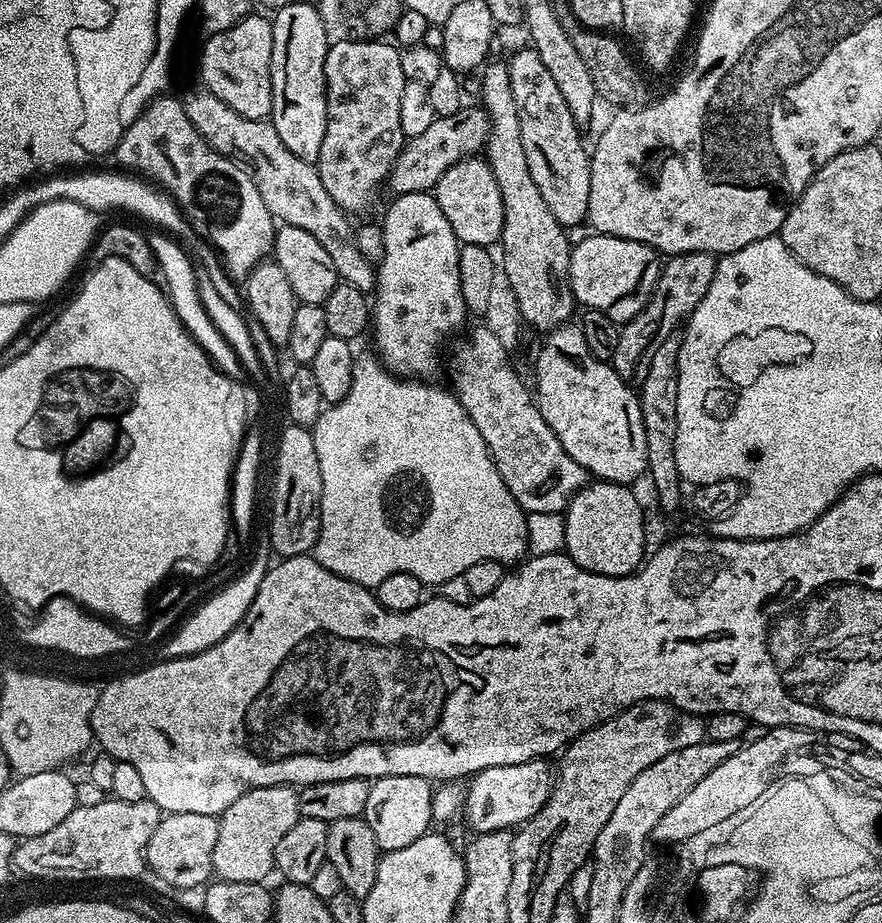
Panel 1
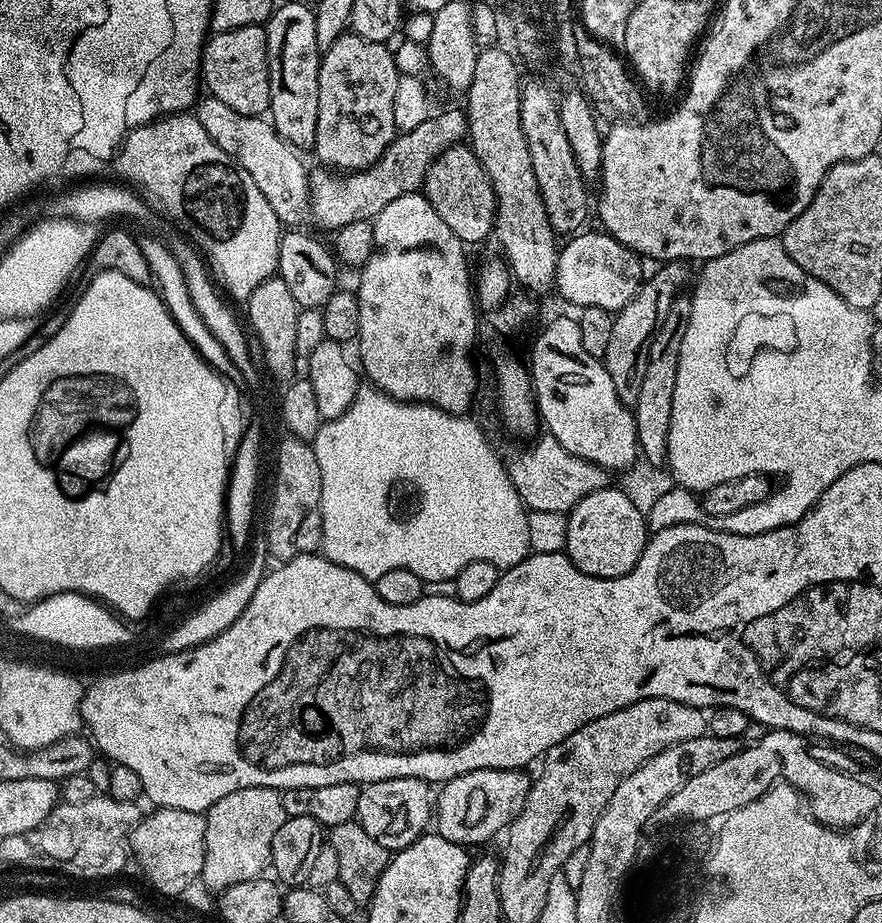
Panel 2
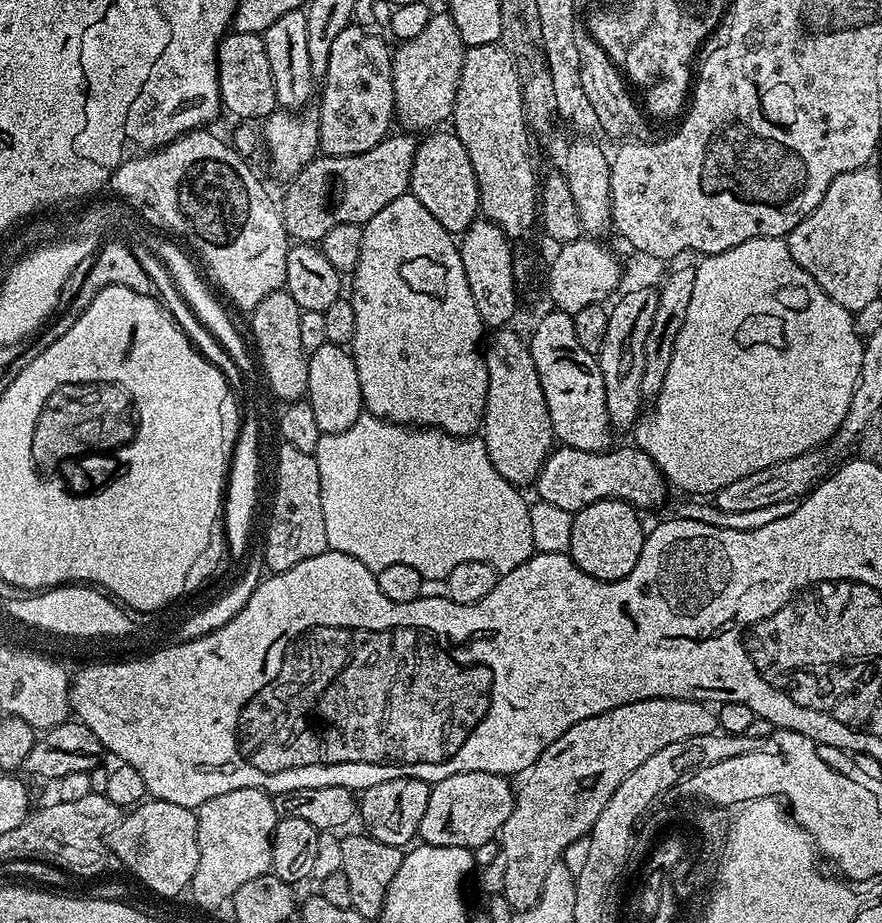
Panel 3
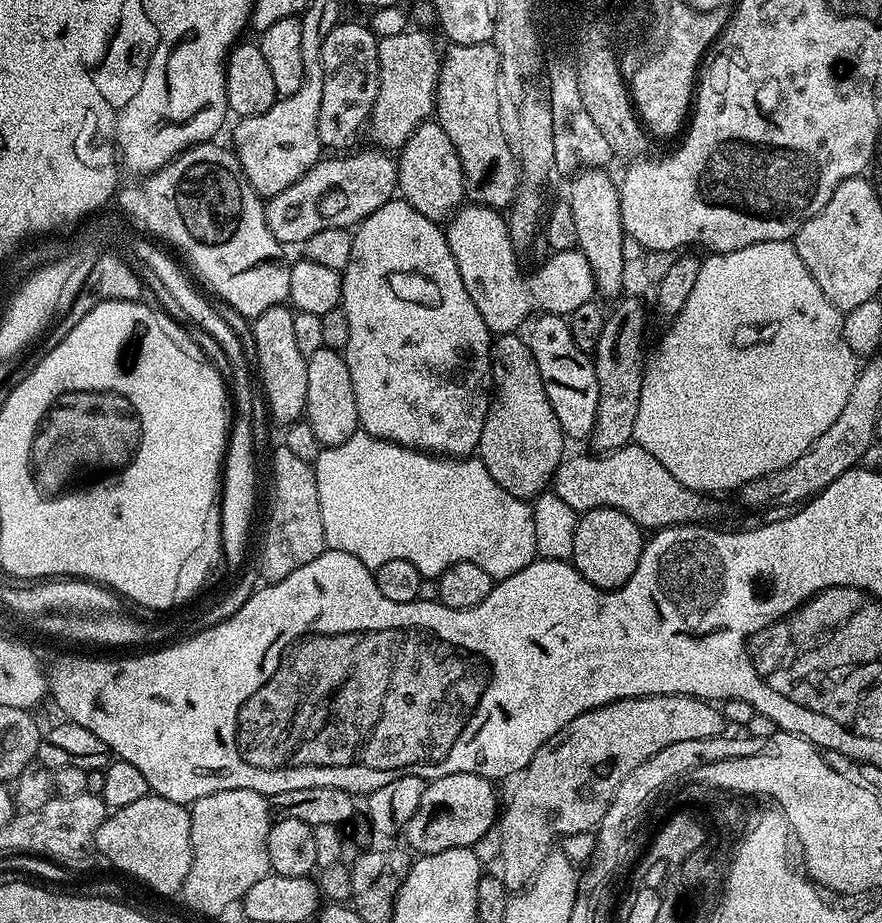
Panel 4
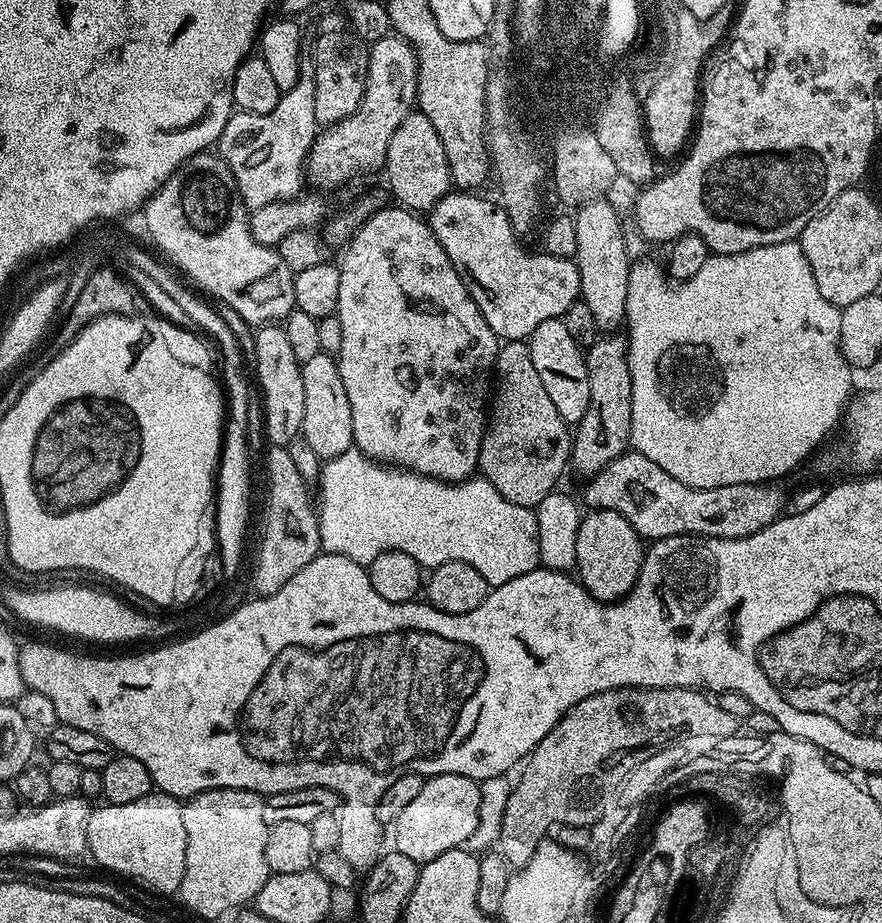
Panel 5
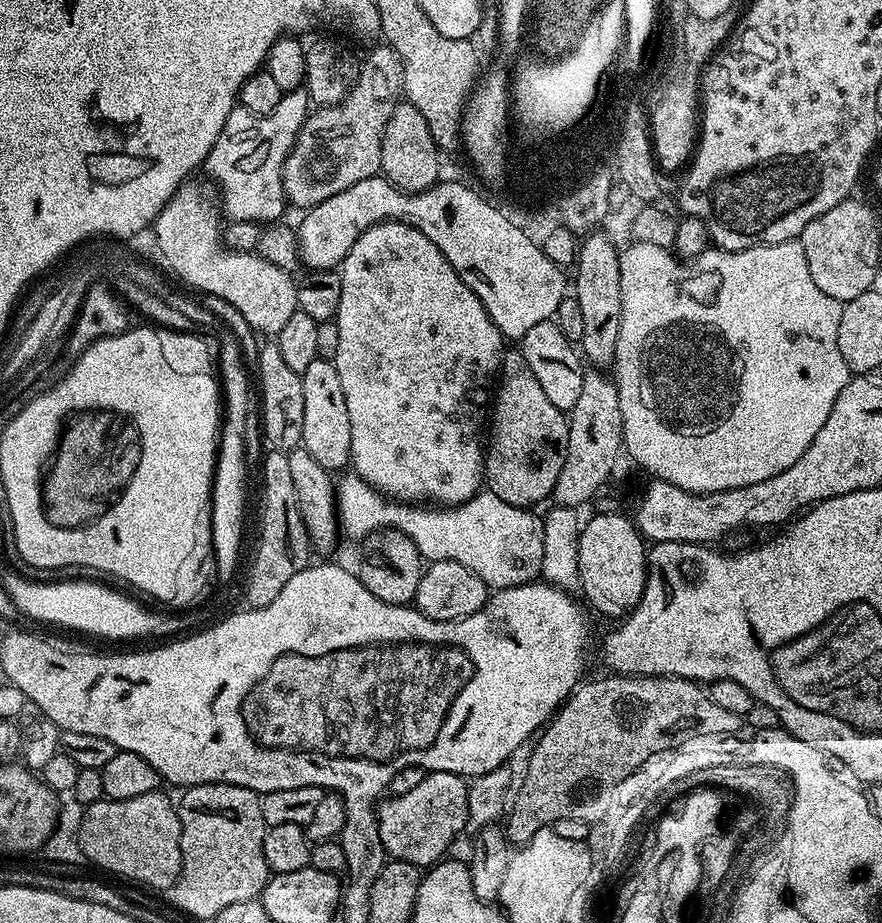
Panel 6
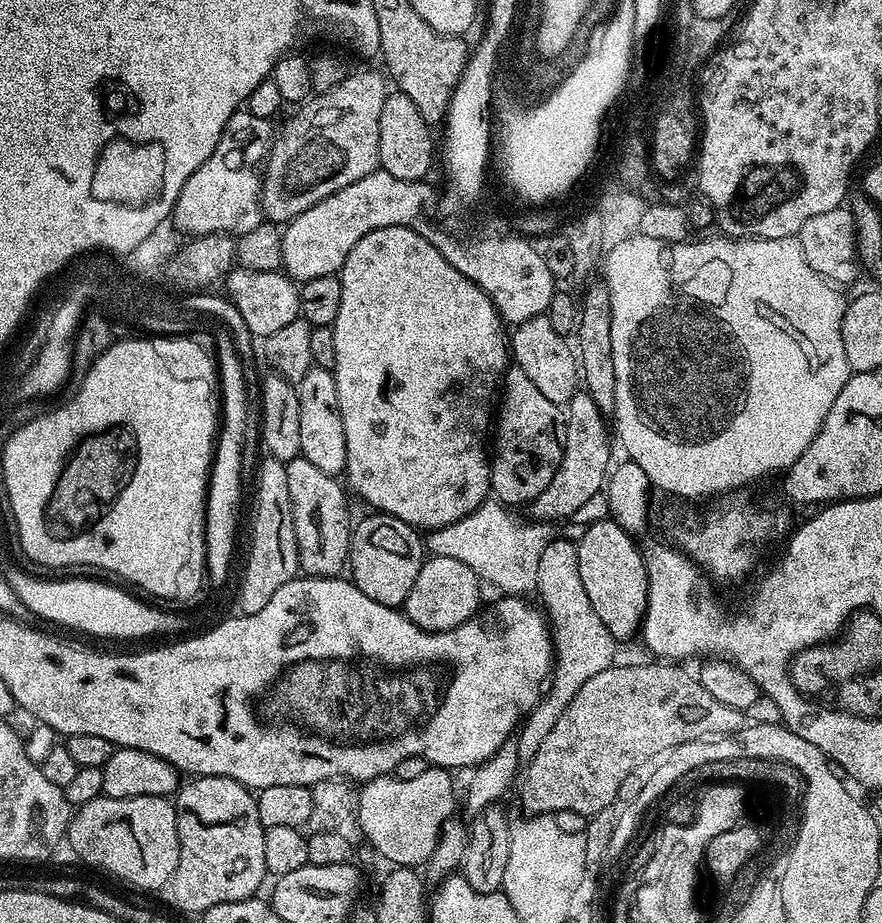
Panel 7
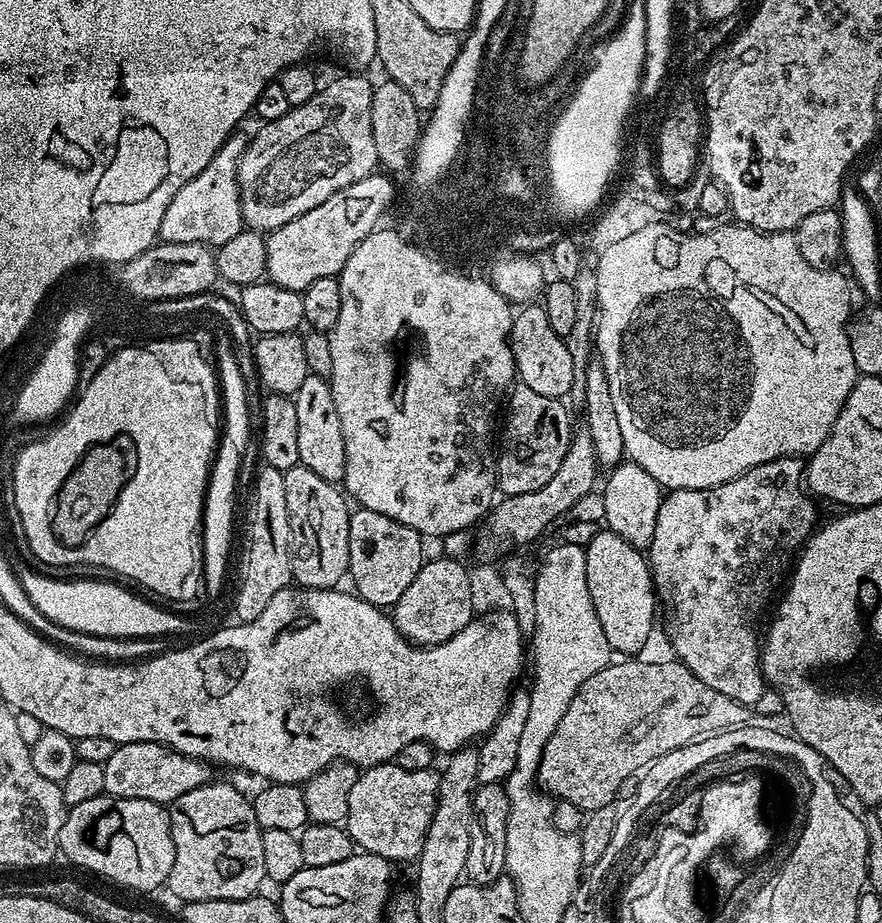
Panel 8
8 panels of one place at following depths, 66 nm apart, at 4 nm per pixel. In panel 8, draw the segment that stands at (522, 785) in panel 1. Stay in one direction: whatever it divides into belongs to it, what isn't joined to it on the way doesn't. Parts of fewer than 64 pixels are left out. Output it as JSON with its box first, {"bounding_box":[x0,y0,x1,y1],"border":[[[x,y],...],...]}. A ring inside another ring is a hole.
{"bounding_box":[346,762,440,861],"border":[[[394,762],[365,768],[350,789],[350,810],[346,831],[360,852],[396,860],[415,861],[428,837],[430,818],[434,818],[440,777],[432,768],[402,770]]]}

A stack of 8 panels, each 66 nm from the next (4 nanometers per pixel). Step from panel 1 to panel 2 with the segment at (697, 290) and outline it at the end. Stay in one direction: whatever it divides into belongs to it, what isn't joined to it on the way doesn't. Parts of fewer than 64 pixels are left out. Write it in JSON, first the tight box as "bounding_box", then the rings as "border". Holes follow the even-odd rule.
{"bounding_box":[602,262,689,406],"border":[[[664,262],[652,277],[641,283],[640,289],[634,294],[626,306],[615,313],[610,330],[610,346],[606,346],[606,354],[602,361],[604,368],[610,374],[610,382],[614,382],[614,390],[618,390],[618,398],[632,406],[638,394],[641,393],[642,378],[646,373],[648,345],[657,330],[657,325],[663,320],[672,302],[678,296],[678,290],[688,280],[689,265],[684,262]]]}

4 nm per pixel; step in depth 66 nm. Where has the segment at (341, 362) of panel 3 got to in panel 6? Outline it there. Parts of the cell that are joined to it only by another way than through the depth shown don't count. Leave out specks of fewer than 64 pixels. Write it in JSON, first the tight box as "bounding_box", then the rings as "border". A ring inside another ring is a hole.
{"bounding_box":[300,358,352,474],"border":[[[317,358],[300,373],[302,378],[302,438],[301,445],[326,471],[333,474],[349,467],[352,459],[350,446],[350,414],[346,414],[346,394],[342,394],[342,378],[331,360]]]}

